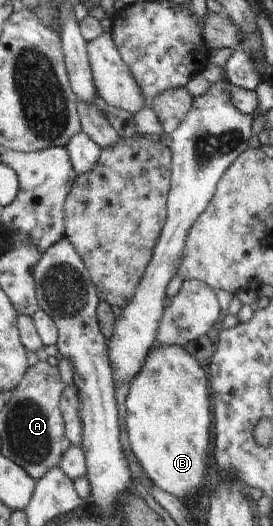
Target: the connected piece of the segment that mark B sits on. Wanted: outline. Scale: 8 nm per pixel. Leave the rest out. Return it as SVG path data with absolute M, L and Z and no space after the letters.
M160 345L151 347L144 359L140 372L129 384L126 406L126 426L130 448L138 458L146 477L165 490L177 496L182 502L190 502L202 492L202 481L208 466L208 448L210 448L210 396L208 378L205 369L182 345Z

